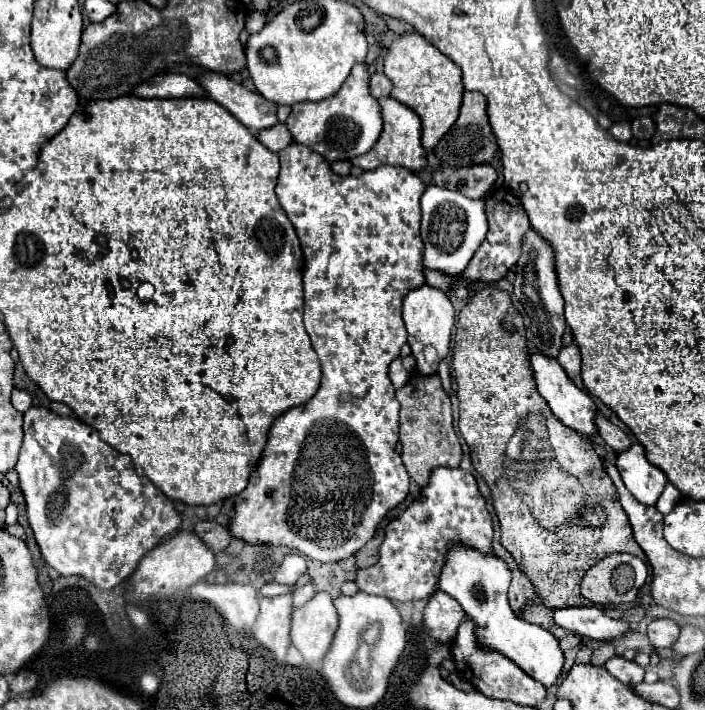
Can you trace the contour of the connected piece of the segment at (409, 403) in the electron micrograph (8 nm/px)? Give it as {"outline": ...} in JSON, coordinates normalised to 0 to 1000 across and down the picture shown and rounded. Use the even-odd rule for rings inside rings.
{"outline":[[[584,527],[582,535],[562,549],[567,566],[567,625],[570,625],[570,651],[579,668],[590,676],[596,687],[607,682],[610,665],[618,656],[652,656],[655,631],[650,614],[641,603],[641,577],[638,561],[627,546],[621,527]]]}

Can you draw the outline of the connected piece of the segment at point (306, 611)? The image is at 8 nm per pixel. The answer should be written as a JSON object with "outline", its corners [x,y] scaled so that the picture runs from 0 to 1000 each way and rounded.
{"outline":[[[448,834],[431,854],[414,859],[414,907],[437,935],[451,935],[465,918],[479,868],[465,834]]]}

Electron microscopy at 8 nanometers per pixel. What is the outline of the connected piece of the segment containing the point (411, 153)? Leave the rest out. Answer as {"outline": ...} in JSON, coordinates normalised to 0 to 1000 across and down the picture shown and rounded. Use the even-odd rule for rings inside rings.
{"outline":[[[539,138],[536,146],[539,146],[542,169],[545,169],[542,189],[539,189],[536,200],[528,206],[525,214],[519,214],[519,217],[513,217],[513,220],[505,220],[505,223],[499,223],[496,228],[499,228],[502,234],[511,234],[513,239],[528,239],[528,237],[536,237],[536,234],[542,234],[542,231],[573,234],[573,237],[579,237],[579,239],[584,239],[584,242],[601,239],[601,237],[604,237],[604,211],[601,211],[599,203],[596,203],[599,177],[596,177],[596,166],[590,163],[590,158],[584,158],[579,149],[567,146],[567,144],[559,141],[559,138]]]}

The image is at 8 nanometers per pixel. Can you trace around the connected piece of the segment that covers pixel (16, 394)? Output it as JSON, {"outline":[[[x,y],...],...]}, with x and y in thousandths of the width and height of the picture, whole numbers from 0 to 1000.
{"outline":[[[20,549],[20,552],[17,552],[17,572],[20,572],[26,580],[37,580],[37,577],[45,572],[43,555],[34,552],[34,549]]]}

